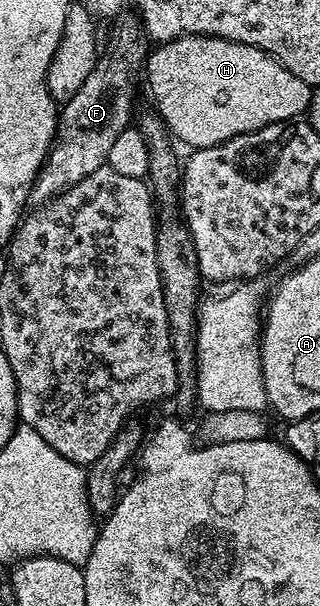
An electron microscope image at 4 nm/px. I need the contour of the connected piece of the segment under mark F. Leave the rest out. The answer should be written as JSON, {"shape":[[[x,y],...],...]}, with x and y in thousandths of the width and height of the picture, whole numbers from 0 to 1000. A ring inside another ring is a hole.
{"shape":[[[397,50],[363,59],[359,76],[384,84],[338,96],[313,94],[278,125],[266,125],[266,139],[253,139],[253,145],[241,145],[241,152],[194,170],[178,188],[172,233],[159,236],[159,249],[97,305],[100,335],[144,337],[191,315],[241,304],[241,297],[278,290],[278,284],[303,284],[303,277],[328,272],[353,231],[366,231],[381,215],[400,213],[409,155],[397,147],[409,142],[422,114],[431,109],[438,114],[450,101],[453,83],[434,78],[431,66]]]}

